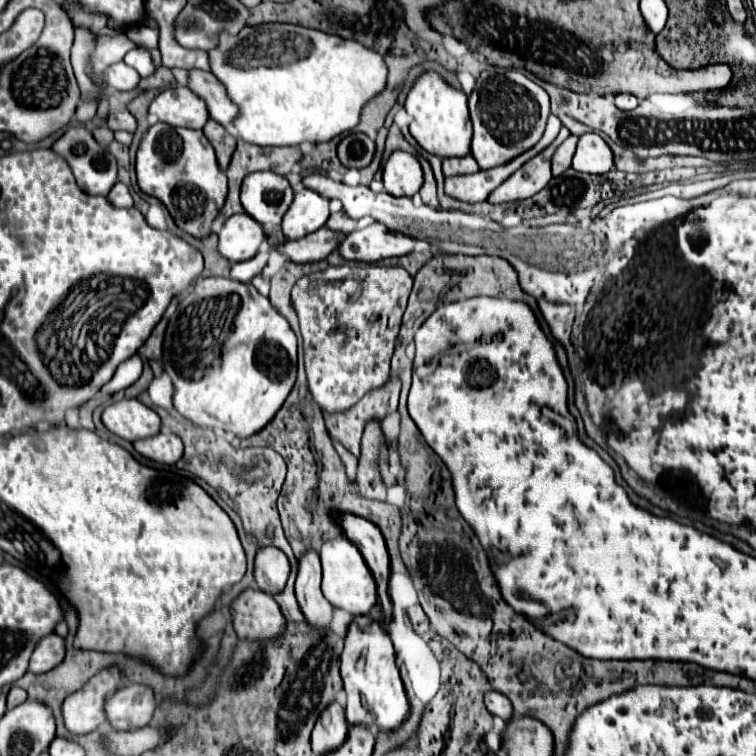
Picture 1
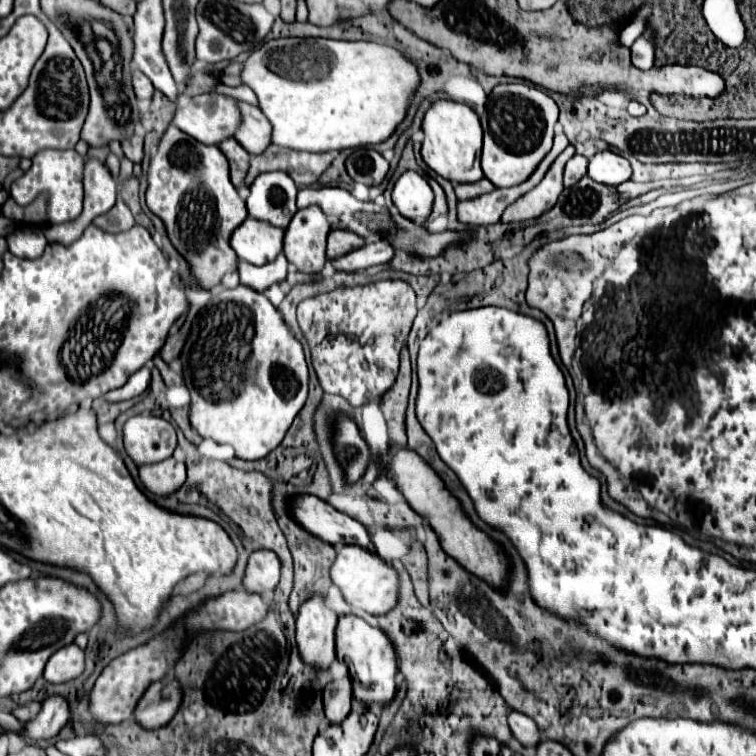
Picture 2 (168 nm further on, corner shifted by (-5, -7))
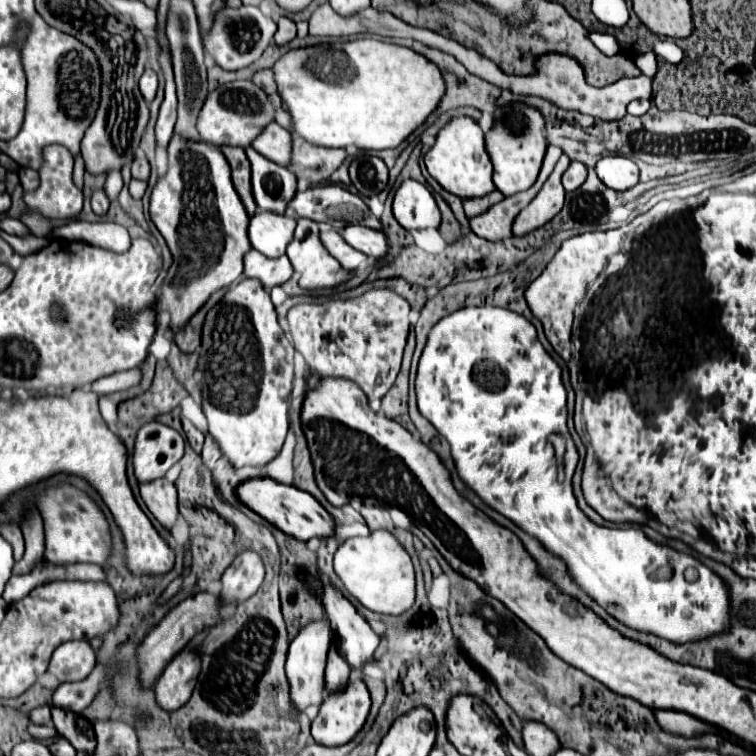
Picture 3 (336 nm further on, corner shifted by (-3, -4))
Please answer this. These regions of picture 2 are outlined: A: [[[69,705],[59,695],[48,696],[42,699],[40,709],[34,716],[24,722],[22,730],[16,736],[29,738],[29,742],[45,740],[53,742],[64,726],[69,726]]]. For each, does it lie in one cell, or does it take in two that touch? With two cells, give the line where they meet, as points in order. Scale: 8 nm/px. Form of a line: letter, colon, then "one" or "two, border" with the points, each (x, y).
A: one

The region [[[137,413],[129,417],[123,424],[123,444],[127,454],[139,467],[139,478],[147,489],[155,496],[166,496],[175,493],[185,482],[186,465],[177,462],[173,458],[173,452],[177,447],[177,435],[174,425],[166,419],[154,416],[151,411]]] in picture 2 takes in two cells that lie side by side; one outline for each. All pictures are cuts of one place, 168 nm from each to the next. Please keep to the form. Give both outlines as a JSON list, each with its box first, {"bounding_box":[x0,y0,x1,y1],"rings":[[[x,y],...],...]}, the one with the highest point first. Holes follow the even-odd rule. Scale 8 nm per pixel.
[{"bounding_box":[122,412,177,467],"rings":[[[144,412],[129,417],[122,430],[124,448],[137,467],[170,458],[177,447],[176,426]]]},{"bounding_box":[139,455,186,497],"rings":[[[172,455],[165,460],[140,465],[139,478],[146,491],[158,497],[167,497],[184,484],[186,465],[184,462],[177,462]]]}]

